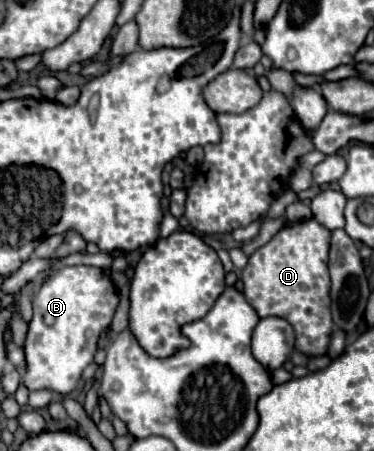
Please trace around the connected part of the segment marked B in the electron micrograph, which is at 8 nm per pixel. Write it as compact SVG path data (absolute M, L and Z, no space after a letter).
M75 265L53 271L33 299L33 319L25 337L27 371L23 385L29 391L51 389L67 395L75 389L83 369L93 361L97 339L111 325L119 295L105 269Z

